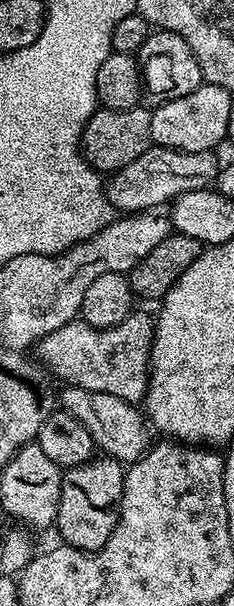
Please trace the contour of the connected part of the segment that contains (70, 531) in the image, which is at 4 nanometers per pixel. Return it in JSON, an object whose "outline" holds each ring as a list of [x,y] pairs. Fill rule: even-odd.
{"outline":[[[101,455],[85,462],[82,466],[67,469],[63,473],[60,482],[60,501],[58,502],[58,514],[56,515],[55,531],[60,531],[60,536],[65,545],[77,548],[83,552],[97,552],[110,538],[110,534],[116,532],[116,524],[120,521],[120,503],[124,493],[125,465],[110,456]]]}

